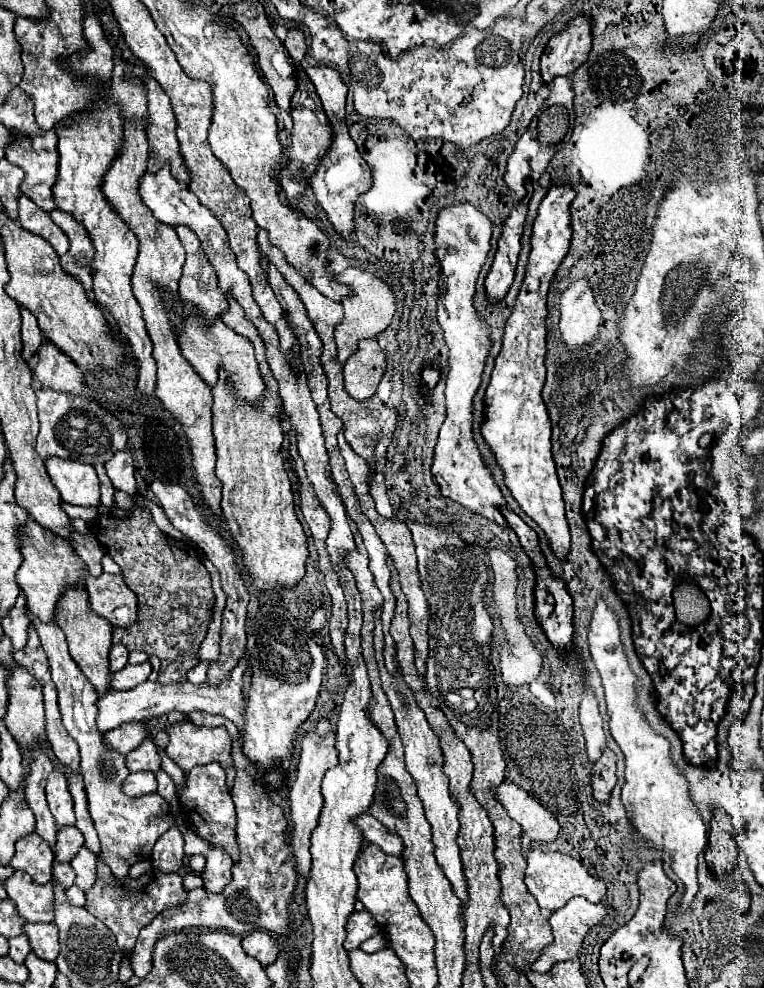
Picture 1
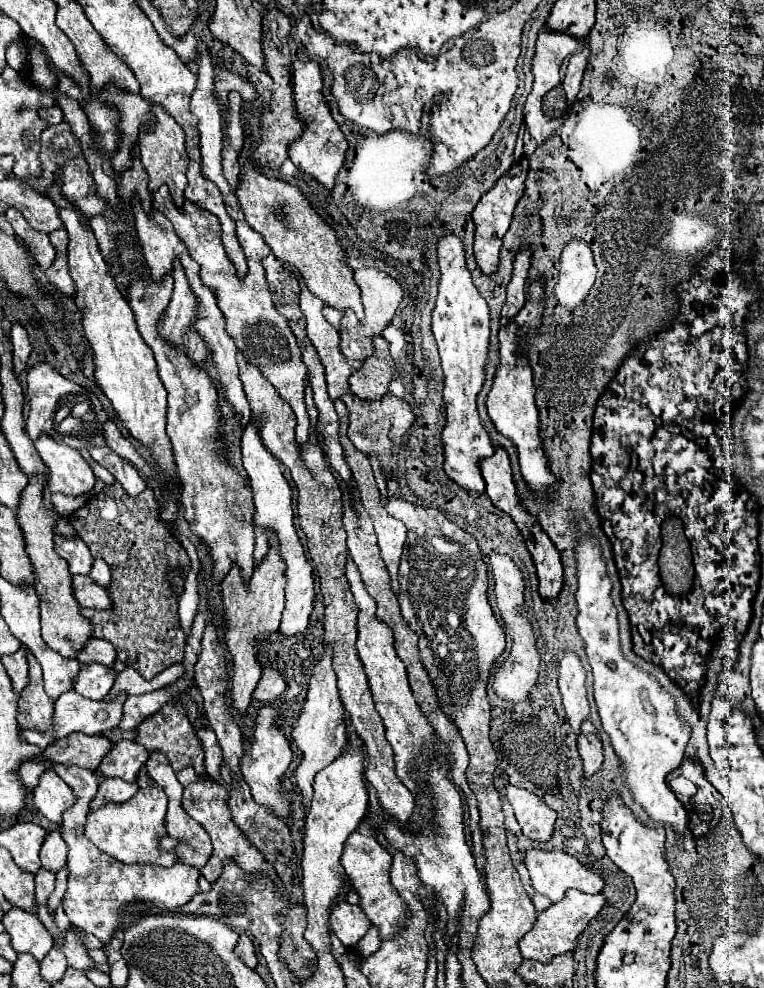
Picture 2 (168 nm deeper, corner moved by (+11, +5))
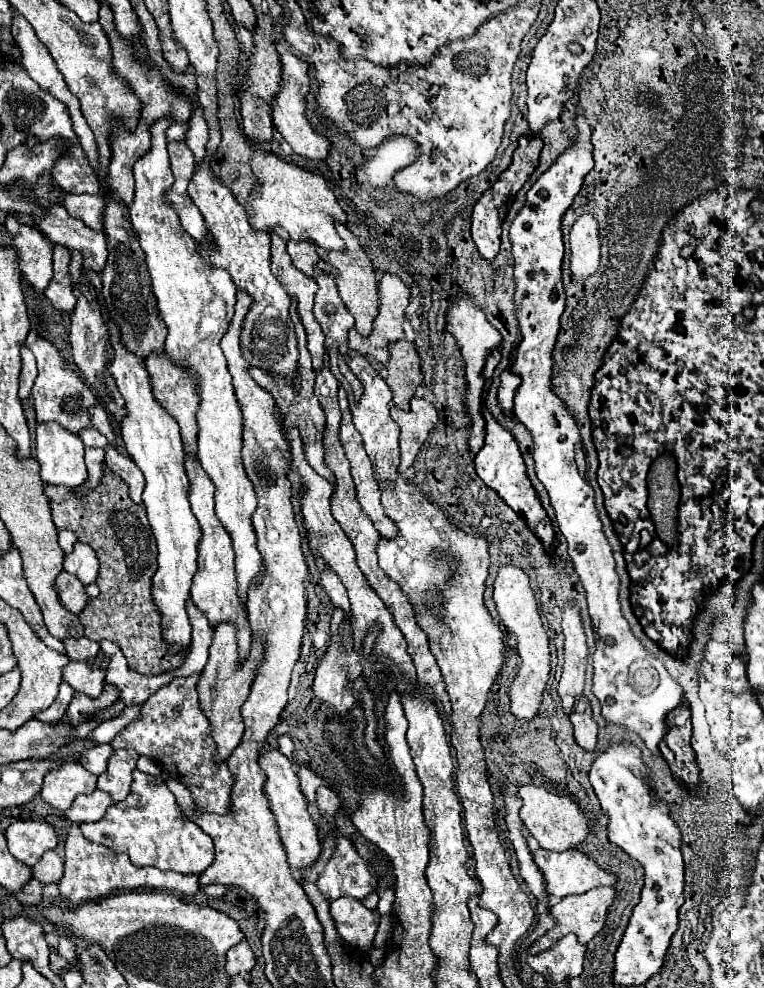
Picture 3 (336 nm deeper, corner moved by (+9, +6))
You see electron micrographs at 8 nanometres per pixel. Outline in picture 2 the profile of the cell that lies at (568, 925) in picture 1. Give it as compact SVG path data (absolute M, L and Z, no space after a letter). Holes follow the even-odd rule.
M568 890L566 896L552 904L548 910L538 914L538 920L534 924L534 928L520 940L520 952L526 960L538 960L538 962L548 962L550 958L558 956L558 954L566 954L570 950L576 948L576 940L578 936L584 932L584 928L588 926L588 922L592 918L596 918L596 914L602 910L602 906L606 904L604 894L596 894L596 896L588 896L584 892L578 890Z

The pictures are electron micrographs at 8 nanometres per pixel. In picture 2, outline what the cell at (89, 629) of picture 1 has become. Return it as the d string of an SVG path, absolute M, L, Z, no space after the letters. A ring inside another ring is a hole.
M32 476L28 486L20 494L20 506L18 506L18 524L24 532L24 542L26 542L26 552L32 560L34 576L36 576L36 592L40 598L40 610L42 610L42 638L44 642L56 650L58 654L66 658L76 658L84 642L90 640L90 622L82 618L80 606L72 594L72 582L70 582L70 572L68 564L56 554L54 550L54 526L58 522L56 510L46 508L44 504L44 484L38 476Z

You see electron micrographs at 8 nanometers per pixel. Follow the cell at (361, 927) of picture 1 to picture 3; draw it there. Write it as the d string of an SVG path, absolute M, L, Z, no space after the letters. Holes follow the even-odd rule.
M340 897L330 903L330 915L344 941L362 951L372 947L380 923L378 911L366 909L358 899Z

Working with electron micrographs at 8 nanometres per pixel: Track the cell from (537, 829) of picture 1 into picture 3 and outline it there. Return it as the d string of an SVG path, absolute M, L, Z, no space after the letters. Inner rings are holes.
M522 785L518 789L518 797L522 799L520 819L530 829L532 837L540 843L540 847L546 847L552 851L566 851L586 839L590 827L580 807L574 801L548 793L544 787L536 787L536 785Z

